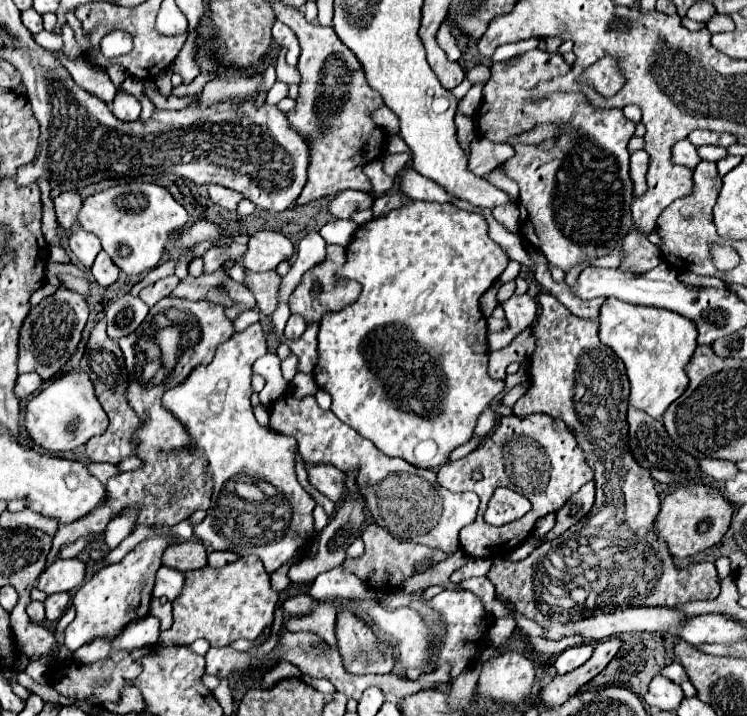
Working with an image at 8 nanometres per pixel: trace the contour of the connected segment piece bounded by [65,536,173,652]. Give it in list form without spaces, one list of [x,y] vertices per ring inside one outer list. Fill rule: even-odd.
[[[157,536],[139,542],[121,562],[101,568],[101,572],[97,572],[85,586],[75,592],[73,606],[77,610],[77,616],[65,628],[65,646],[71,652],[95,638],[111,638],[119,634],[119,630],[131,620],[149,614],[155,572],[161,566],[161,556],[171,542],[171,536]]]

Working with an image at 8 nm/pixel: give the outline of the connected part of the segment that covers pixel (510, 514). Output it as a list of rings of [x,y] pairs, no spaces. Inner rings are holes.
[[[497,488],[483,517],[488,524],[502,526],[525,516],[529,510],[531,502],[525,496],[509,488]]]

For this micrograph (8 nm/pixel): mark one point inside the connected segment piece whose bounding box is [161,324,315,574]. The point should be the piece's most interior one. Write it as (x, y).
(212, 403)

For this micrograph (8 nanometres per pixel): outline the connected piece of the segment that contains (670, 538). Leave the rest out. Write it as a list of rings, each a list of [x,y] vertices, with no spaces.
[[[685,486],[661,500],[661,512],[655,518],[655,530],[667,540],[669,552],[675,558],[685,558],[715,546],[729,530],[731,514],[731,504],[717,490],[709,486]]]

